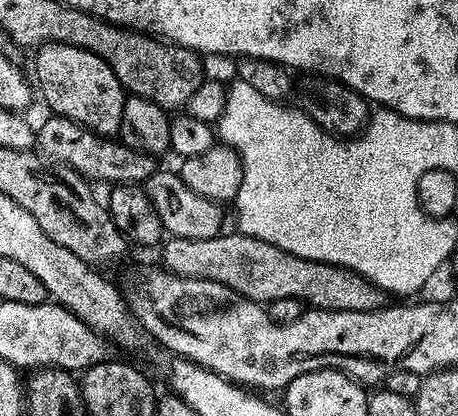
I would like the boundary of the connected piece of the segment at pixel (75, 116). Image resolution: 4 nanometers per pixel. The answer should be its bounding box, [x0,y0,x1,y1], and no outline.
[34,42,125,136]

